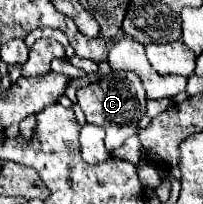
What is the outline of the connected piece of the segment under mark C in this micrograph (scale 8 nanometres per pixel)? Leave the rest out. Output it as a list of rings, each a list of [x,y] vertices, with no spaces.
[[[110,73],[100,83],[80,87],[78,93],[78,105],[86,115],[86,121],[92,125],[98,125],[106,131],[106,149],[114,151],[118,149],[128,137],[136,133],[138,121],[146,113],[146,97],[144,87],[140,85],[140,79],[134,73]]]

